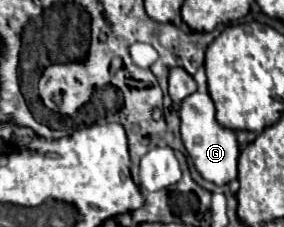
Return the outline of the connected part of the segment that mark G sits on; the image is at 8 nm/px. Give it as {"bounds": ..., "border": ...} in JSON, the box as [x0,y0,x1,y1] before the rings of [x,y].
{"bounds":[180,91,240,185],"border":[[[194,91],[192,95],[188,95],[188,99],[180,103],[180,119],[182,119],[182,143],[190,153],[200,175],[206,181],[212,181],[214,185],[224,185],[234,181],[238,177],[240,147],[234,131],[222,127],[216,121],[216,107],[212,97],[202,91]]]}

